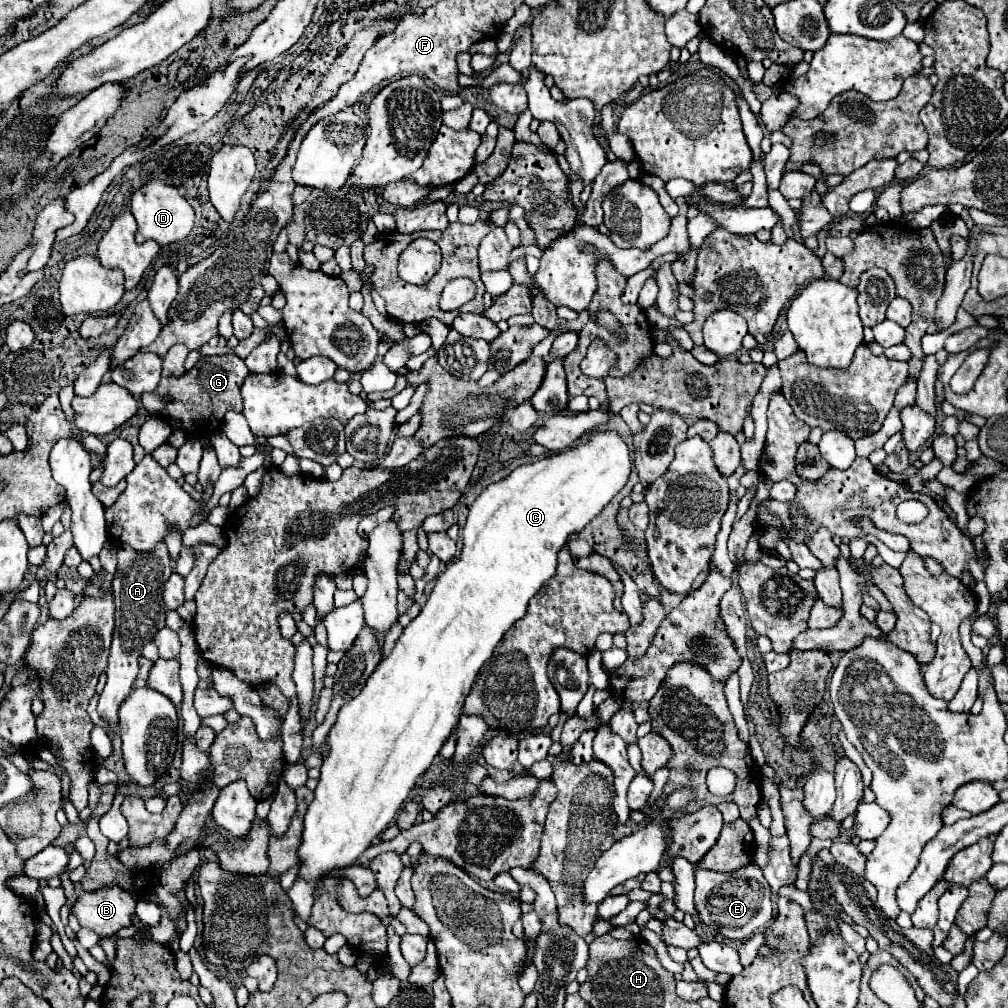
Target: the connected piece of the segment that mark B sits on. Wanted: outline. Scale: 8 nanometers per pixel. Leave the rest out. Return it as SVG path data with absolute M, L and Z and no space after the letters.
M101 888L85 892L73 904L71 914L83 928L91 928L99 936L111 936L113 932L131 926L131 914L135 912L135 898L121 888Z

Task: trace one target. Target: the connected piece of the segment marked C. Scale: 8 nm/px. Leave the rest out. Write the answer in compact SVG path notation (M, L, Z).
M597 430L593 432L591 440L589 442L579 442L579 446L573 446L569 450L563 450L563 452L557 452L553 456L547 456L547 458L541 458L533 464L521 464L517 466L505 480L501 482L495 482L491 486L487 486L481 496L473 502L471 510L469 510L469 516L467 516L467 524L463 528L463 550L461 550L461 556L457 560L453 560L445 572L437 578L435 582L435 588L431 592L431 596L427 598L425 606L421 608L419 616L407 626L403 628L403 634L399 636L393 652L379 662L379 666L375 668L375 672L367 678L363 690L353 698L349 700L347 704L341 706L339 710L339 716L337 716L337 722L333 724L329 736L327 736L327 744L329 744L329 754L323 758L323 764L321 764L321 776L319 776L319 784L315 788L315 800L309 804L307 808L307 814L305 814L305 824L303 824L303 838L301 838L301 844L299 844L299 850L297 850L297 856L299 856L299 874L297 878L317 886L327 874L331 874L333 870L341 870L341 868L349 868L349 866L355 866L357 864L357 858L371 846L371 842L383 834L383 830L393 822L395 814L401 810L401 804L407 800L407 796L411 794L411 790L415 788L417 780L429 770L429 766L433 764L433 760L437 758L441 746L449 740L451 732L455 730L459 718L461 718L461 710L463 710L463 702L465 702L465 696L469 694L481 666L485 664L487 658L491 658L495 646L499 644L499 640L505 636L505 632L519 620L525 616L527 612L527 604L529 600L537 594L537 590L553 576L555 568L557 568L557 552L561 550L561 546L565 546L567 538L579 530L583 530L591 518L595 514L599 514L603 510L603 506L625 486L627 478L629 478L629 472L631 472L631 458L629 458L629 448L627 444L623 442L623 438L617 434L617 432L611 432L611 430Z

